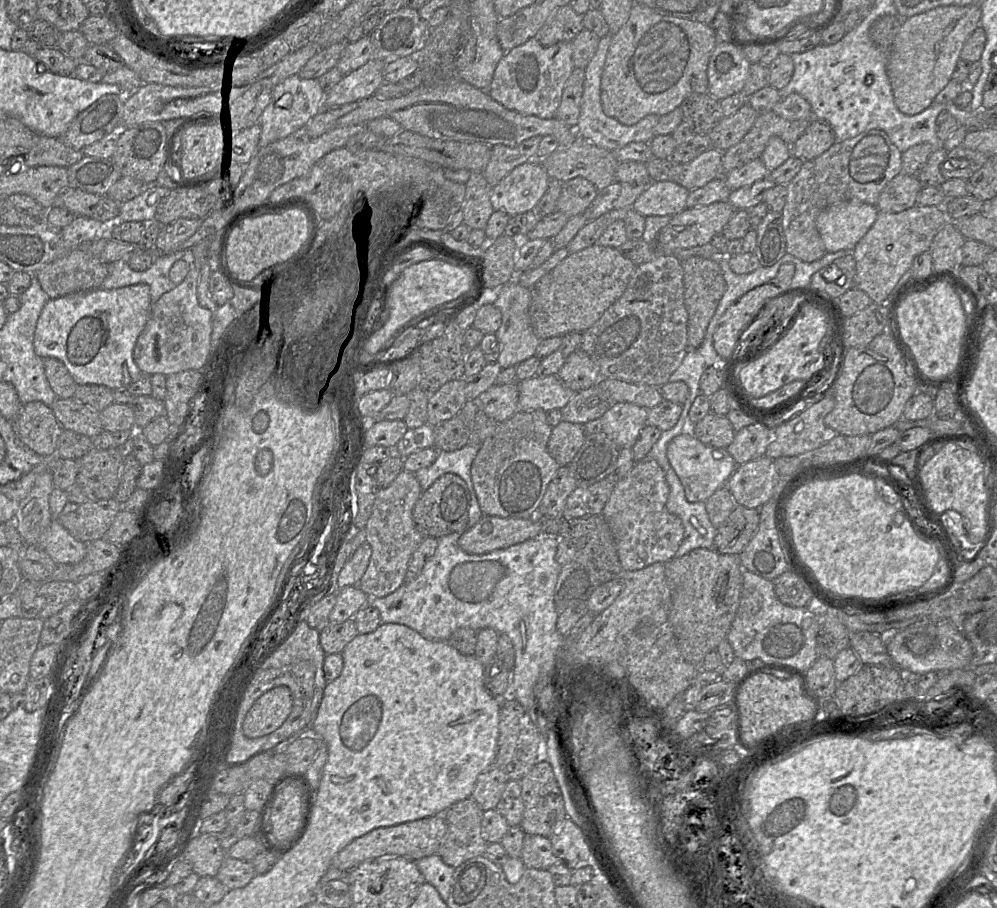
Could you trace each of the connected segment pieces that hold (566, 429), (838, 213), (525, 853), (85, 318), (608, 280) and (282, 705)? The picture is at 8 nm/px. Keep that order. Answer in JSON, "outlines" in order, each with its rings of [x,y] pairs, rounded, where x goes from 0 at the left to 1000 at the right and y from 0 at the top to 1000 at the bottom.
{"outlines":[[[[563,464],[554,471],[549,494],[562,514],[569,513],[585,490],[587,482],[586,467]]],[[[846,222],[826,231],[819,239],[818,249],[828,278],[854,278],[881,236],[878,226],[865,222]]],[[[528,919],[525,925],[523,947],[527,956],[550,958],[558,950],[565,950],[557,942],[551,922]]],[[[147,313],[117,318],[98,317],[49,329],[34,367],[35,389],[60,396],[77,424],[102,424],[111,430],[127,428],[142,409],[133,394],[136,376],[152,343]]],[[[595,269],[571,280],[532,317],[531,348],[537,369],[546,374],[588,365],[624,326],[638,293],[613,271]]],[[[288,756],[269,760],[248,781],[243,794],[244,811],[256,814],[275,806],[289,791],[293,778],[293,765]]]]}

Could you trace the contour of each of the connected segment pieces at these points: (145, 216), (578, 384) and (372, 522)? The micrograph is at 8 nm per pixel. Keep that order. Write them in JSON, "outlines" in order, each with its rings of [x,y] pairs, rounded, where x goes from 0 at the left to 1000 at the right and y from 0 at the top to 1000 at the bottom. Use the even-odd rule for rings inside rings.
{"outlines":[[[[156,204],[147,207],[138,216],[120,225],[117,243],[137,243],[150,246],[154,243],[156,229],[160,220],[170,214],[172,208]]],[[[582,384],[568,394],[559,414],[576,432],[599,424],[602,417],[600,403]]],[[[405,517],[388,536],[378,541],[365,579],[366,596],[372,602],[372,612],[359,642],[359,646],[368,656],[385,657],[406,640],[411,612],[425,594],[413,570],[413,561],[422,543],[423,539],[415,521]]]]}

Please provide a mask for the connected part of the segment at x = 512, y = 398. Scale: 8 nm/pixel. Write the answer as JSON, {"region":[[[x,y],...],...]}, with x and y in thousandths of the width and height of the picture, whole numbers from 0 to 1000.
{"region":[[[520,421],[494,424],[479,437],[482,450],[495,465],[504,466],[521,452]]]}

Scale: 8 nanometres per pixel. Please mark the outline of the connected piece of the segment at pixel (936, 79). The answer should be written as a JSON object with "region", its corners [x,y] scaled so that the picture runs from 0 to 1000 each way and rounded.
{"region":[[[983,6],[942,7],[908,20],[897,42],[890,70],[897,113],[908,127],[919,127],[933,118],[941,102],[955,88],[965,53],[983,29]]]}

